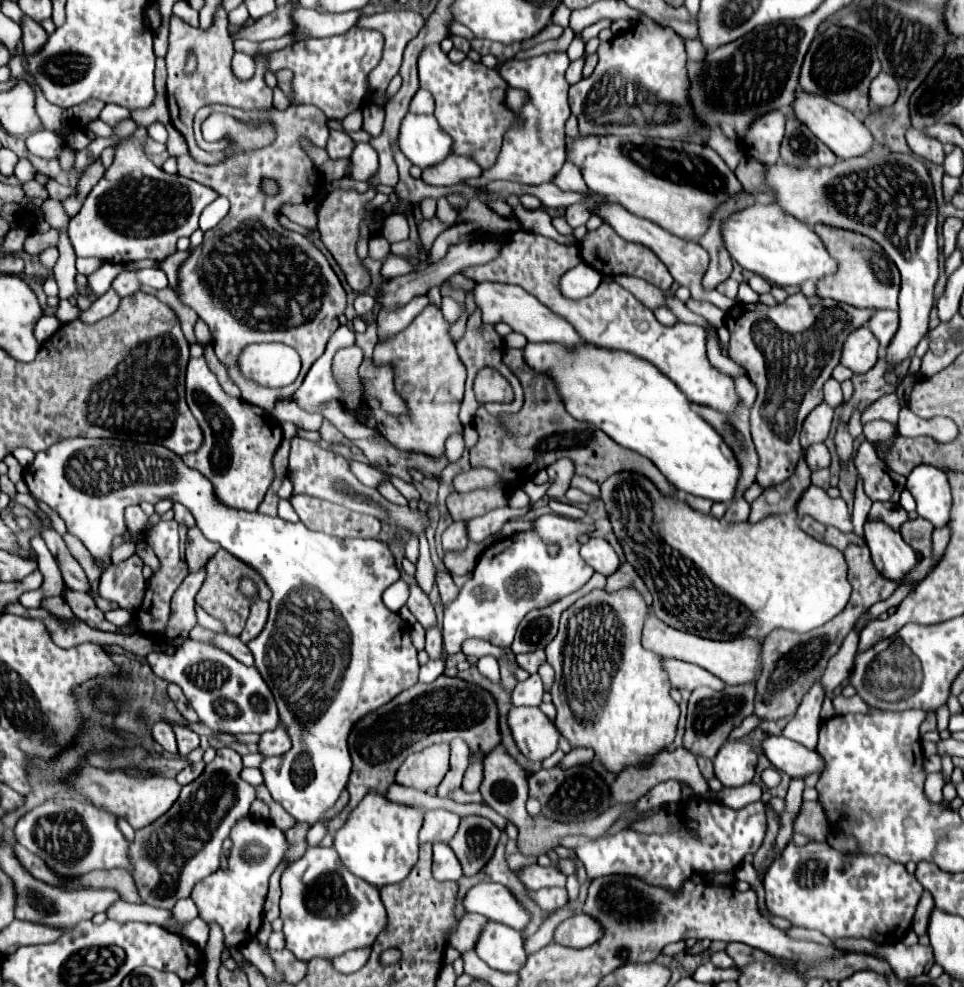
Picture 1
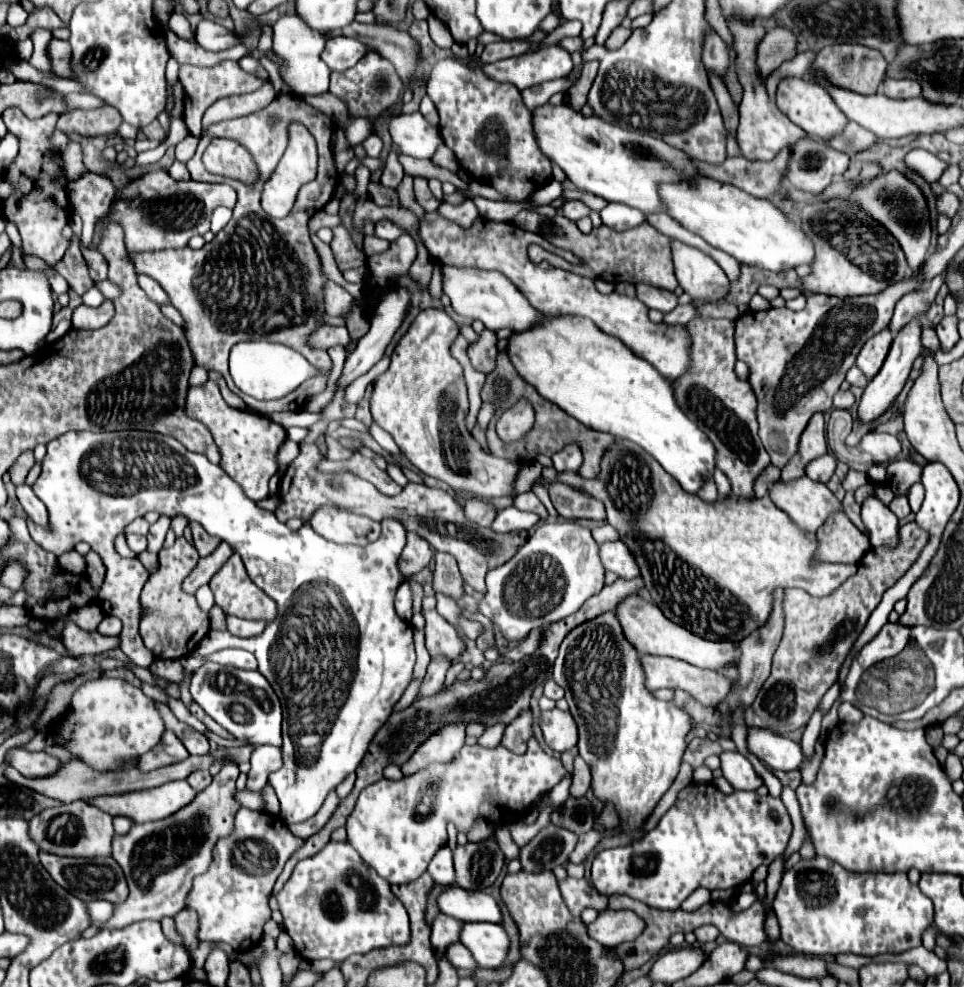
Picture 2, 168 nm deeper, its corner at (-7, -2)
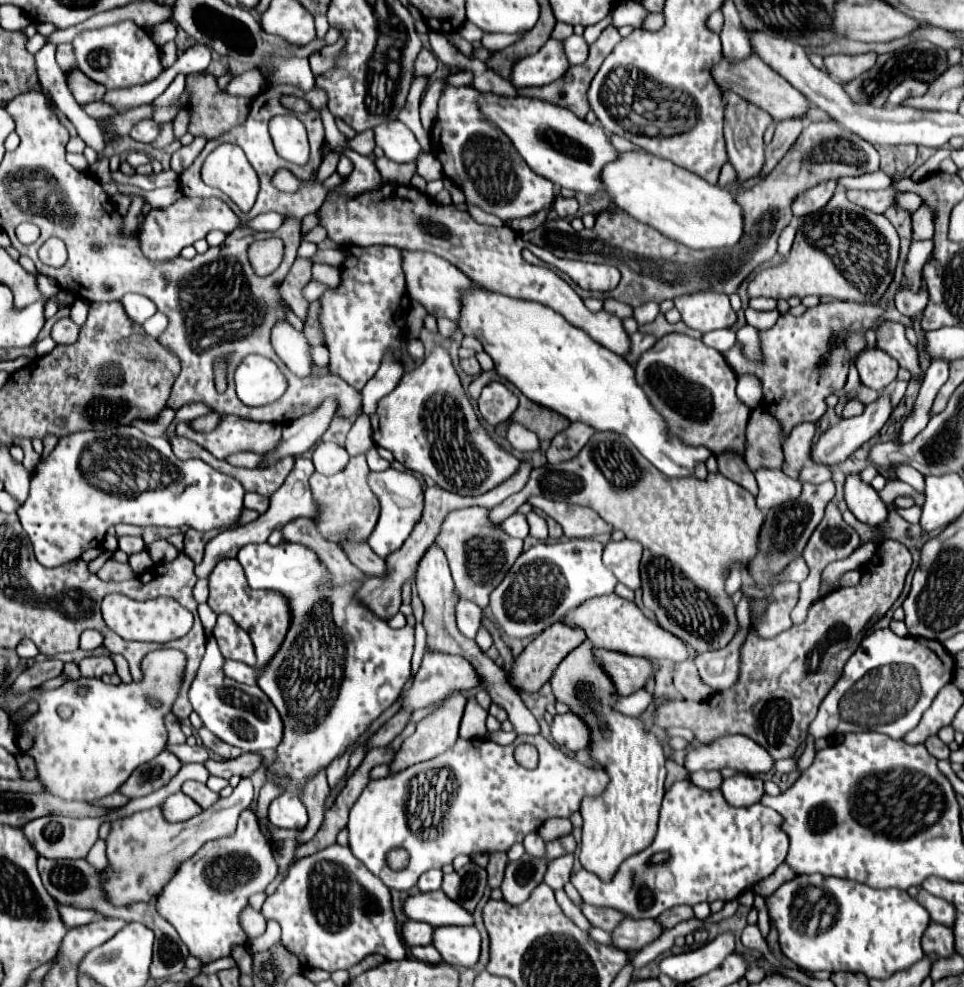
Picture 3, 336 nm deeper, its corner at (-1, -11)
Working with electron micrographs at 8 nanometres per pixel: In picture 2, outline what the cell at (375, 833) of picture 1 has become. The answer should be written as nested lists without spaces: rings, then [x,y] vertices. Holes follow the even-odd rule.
[[[531,738],[527,746],[529,750],[523,756],[515,756],[503,746],[487,750],[481,748],[479,744],[473,746],[465,744],[461,754],[453,762],[431,764],[421,774],[405,776],[399,782],[383,778],[367,786],[359,794],[353,814],[347,818],[347,842],[359,852],[363,862],[367,862],[367,866],[373,868],[389,884],[405,884],[417,880],[427,870],[427,864],[431,862],[435,852],[447,844],[447,822],[455,822],[457,830],[467,834],[467,830],[477,818],[485,818],[487,822],[495,824],[507,824],[519,820],[529,812],[529,808],[541,794],[551,792],[551,788],[563,776],[569,774],[557,758],[541,750],[535,738]]]

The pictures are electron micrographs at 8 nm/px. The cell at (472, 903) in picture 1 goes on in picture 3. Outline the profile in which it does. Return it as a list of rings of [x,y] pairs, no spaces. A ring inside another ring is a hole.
[[[443,891],[417,893],[409,895],[403,901],[403,913],[409,919],[429,923],[433,927],[441,925],[473,925],[471,913],[461,909],[459,903],[453,903]]]

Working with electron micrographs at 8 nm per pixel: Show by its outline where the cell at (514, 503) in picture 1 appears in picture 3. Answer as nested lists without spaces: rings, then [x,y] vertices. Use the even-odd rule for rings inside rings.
[[[527,513],[527,519],[529,519],[529,527],[531,527],[531,535],[535,537],[535,539],[541,539],[541,541],[545,541],[547,539],[547,521],[541,517],[541,515],[537,515],[537,513]]]

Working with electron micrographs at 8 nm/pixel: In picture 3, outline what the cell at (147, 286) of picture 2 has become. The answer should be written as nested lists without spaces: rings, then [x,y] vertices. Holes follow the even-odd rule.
[[[137,293],[125,295],[125,297],[121,299],[121,303],[123,303],[123,309],[125,309],[127,317],[129,317],[133,323],[139,323],[139,325],[141,325],[143,321],[147,321],[151,315],[155,315],[155,311],[157,311],[147,297],[137,295]]]

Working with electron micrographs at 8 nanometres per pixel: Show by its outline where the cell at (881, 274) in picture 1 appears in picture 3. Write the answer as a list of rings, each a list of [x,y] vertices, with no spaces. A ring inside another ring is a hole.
[[[837,187],[827,207],[809,215],[809,221],[799,227],[791,253],[777,267],[767,267],[749,281],[747,295],[749,299],[761,295],[771,299],[831,295],[839,301],[875,303],[887,291],[897,259],[899,237],[889,219],[857,207],[845,197],[845,189]]]

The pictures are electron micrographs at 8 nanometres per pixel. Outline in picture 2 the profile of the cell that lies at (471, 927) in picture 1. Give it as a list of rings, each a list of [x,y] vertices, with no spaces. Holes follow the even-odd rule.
[[[437,916],[435,922],[431,924],[431,945],[435,953],[439,956],[445,953],[446,949],[460,941],[460,932],[463,930],[465,922],[451,918],[451,916]]]

